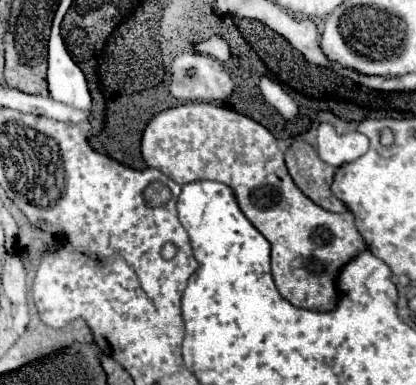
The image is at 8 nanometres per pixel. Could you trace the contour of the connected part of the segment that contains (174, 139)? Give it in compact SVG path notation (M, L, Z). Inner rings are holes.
M190 102L182 106L168 108L156 114L142 136L142 156L150 168L158 168L168 174L178 184L188 184L196 180L216 180L232 186L236 190L236 198L240 198L240 208L244 216L264 234L264 238L272 244L272 276L280 290L280 294L298 308L328 312L334 310L340 300L340 290L336 280L342 268L366 250L366 242L360 236L354 216L350 212L334 214L318 204L314 204L290 178L284 154L278 150L276 138L258 122L234 110L212 106L204 102Z

